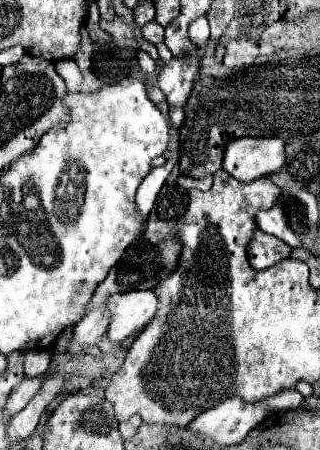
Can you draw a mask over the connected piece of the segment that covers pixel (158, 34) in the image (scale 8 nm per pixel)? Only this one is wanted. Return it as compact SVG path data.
M150 21L150 23L146 23L144 27L142 27L142 37L146 39L146 41L150 41L150 43L162 43L164 41L164 27L162 25L158 25L156 21Z

